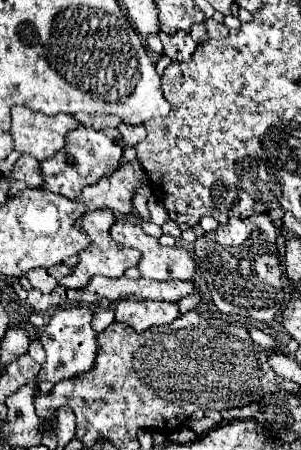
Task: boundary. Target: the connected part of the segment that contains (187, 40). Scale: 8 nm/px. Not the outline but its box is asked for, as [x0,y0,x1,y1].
[158,30,197,62]

